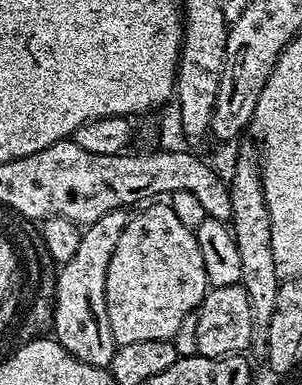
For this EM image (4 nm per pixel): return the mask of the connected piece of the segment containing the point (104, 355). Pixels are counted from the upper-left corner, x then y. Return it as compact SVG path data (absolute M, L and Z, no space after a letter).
M116 208L110 214L102 214L98 222L87 225L81 231L74 258L59 265L56 274L54 338L75 360L98 368L107 368L118 347L106 314L106 270L110 270L114 246L118 246L118 238L122 238L122 230L128 225L130 216L126 213L124 208Z

